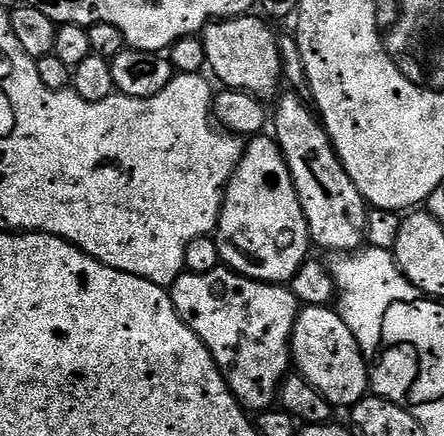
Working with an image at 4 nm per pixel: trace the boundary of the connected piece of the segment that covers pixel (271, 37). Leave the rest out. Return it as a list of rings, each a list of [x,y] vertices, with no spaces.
[[[244,16],[212,22],[203,31],[201,37],[205,44],[207,66],[224,82],[222,85],[228,90],[243,91],[260,100],[274,99],[283,76],[279,40],[276,31],[271,31],[262,17],[255,17]]]

